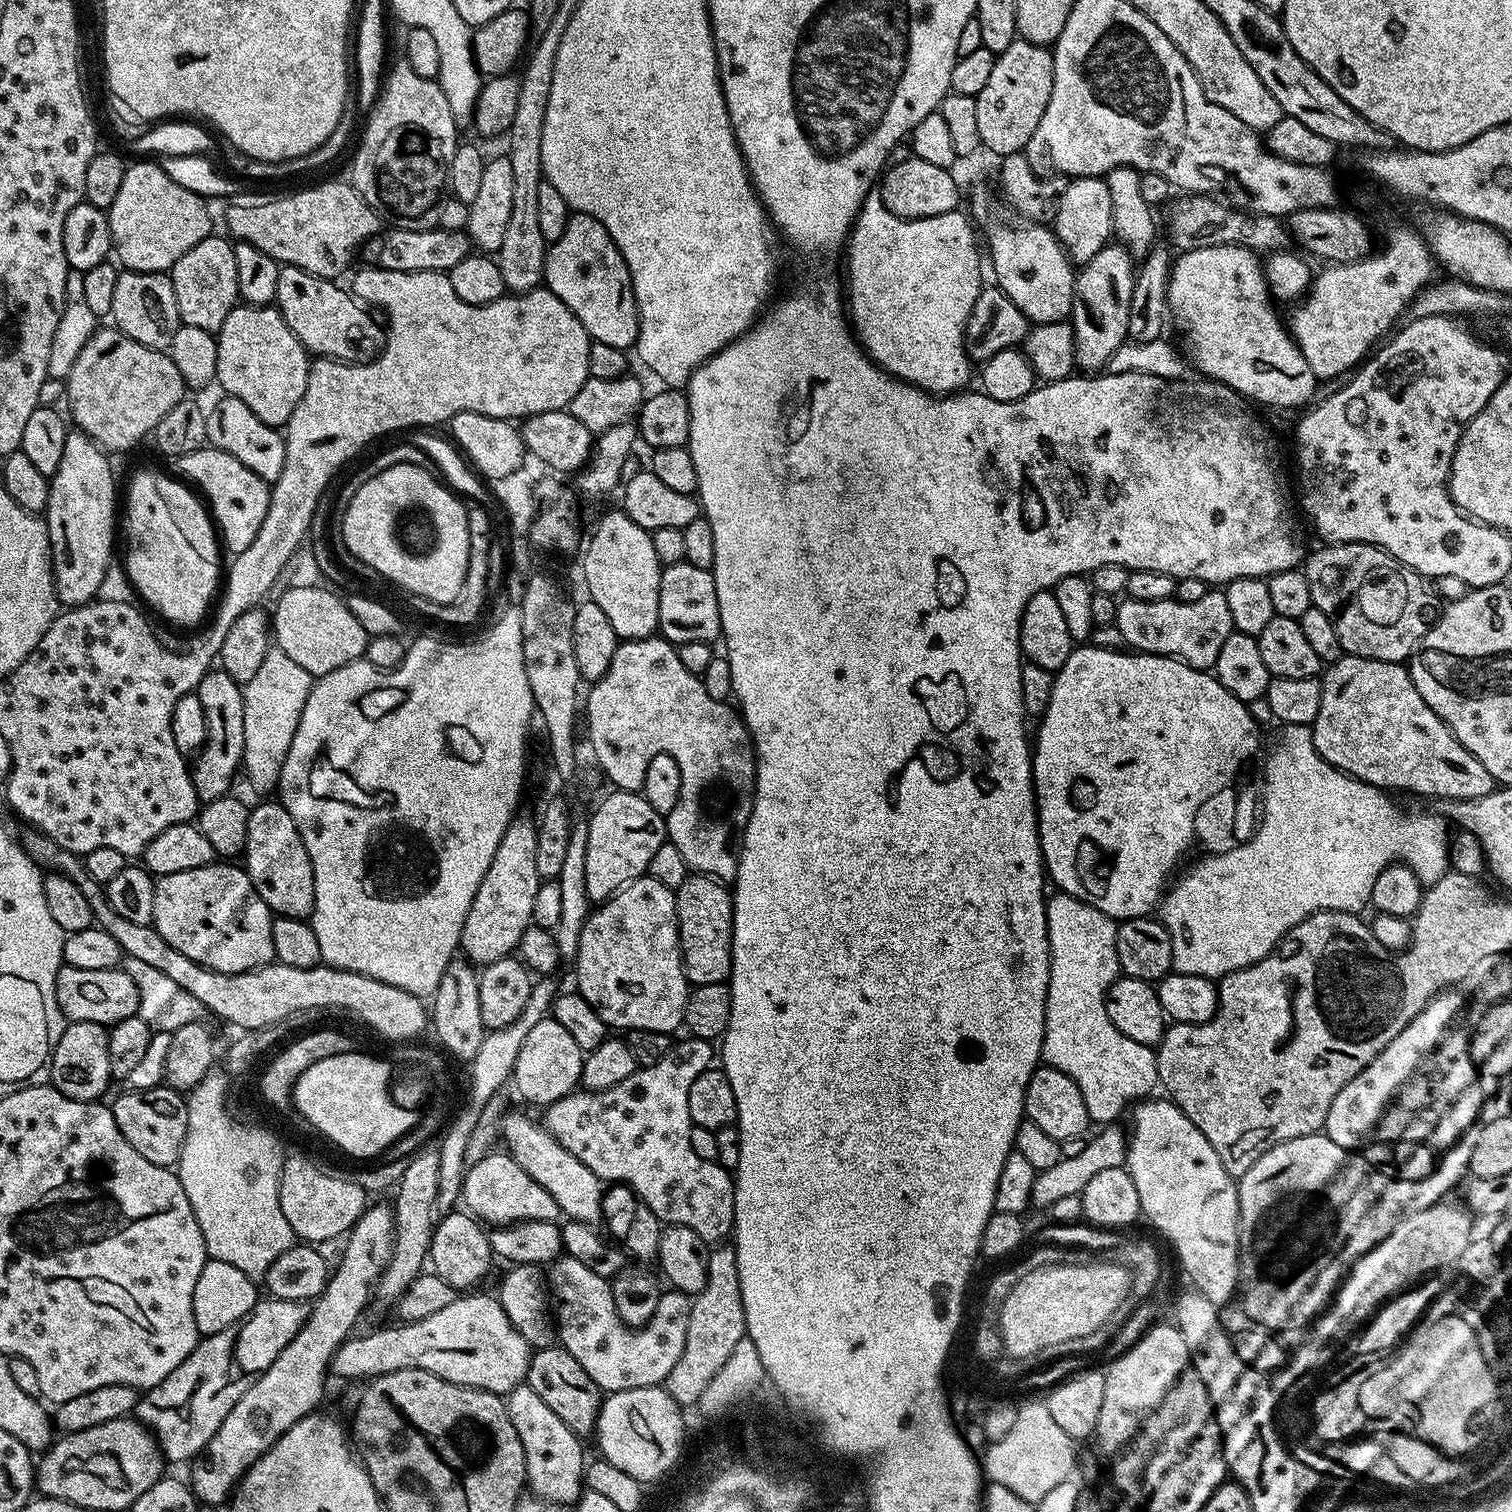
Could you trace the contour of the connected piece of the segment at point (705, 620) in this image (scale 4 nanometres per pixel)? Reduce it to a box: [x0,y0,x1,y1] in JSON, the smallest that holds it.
[658,562,721,645]

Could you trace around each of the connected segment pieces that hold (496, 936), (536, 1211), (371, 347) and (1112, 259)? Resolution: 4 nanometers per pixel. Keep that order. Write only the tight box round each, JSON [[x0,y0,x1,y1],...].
[[459,815,542,966],[462,1150,562,1226],[274,264,385,364],[1070,242,1136,374]]

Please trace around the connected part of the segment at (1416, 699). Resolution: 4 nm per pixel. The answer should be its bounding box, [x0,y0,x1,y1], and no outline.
[1310,654,1498,800]

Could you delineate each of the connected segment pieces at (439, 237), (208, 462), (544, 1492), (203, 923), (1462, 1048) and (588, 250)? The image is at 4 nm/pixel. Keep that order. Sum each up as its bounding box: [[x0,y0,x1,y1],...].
[[362,226,474,273],[174,446,270,554],[506,1382,586,1506],[152,862,274,974],[1322,990,1486,1150],[543,212,640,350]]

